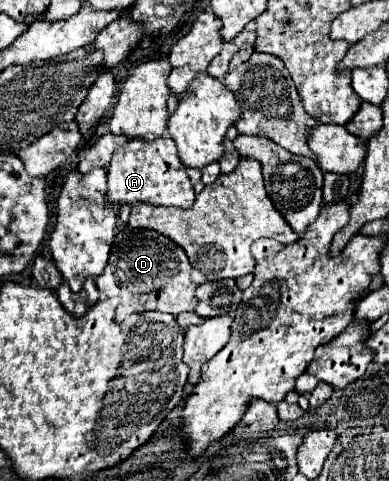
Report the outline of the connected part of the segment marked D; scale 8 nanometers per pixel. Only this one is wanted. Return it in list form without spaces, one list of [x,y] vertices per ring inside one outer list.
[[[121,229],[115,237],[109,263],[103,275],[95,279],[95,283],[103,299],[121,299],[121,305],[117,309],[117,321],[127,319],[133,313],[145,311],[161,311],[177,317],[179,313],[195,311],[197,307],[197,285],[191,281],[191,263],[185,251],[165,235],[149,229]]]

